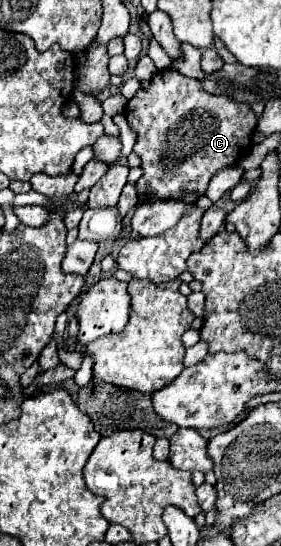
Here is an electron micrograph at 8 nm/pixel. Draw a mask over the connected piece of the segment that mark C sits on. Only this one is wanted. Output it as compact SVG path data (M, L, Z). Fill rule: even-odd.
M161 70L151 78L147 90L139 90L125 106L125 118L129 128L137 134L133 152L141 158L143 176L137 180L137 194L151 194L149 202L179 198L183 192L205 194L211 178L225 168L237 166L253 146L253 132L257 116L249 104L235 104L227 96L215 96L201 90L195 78L183 76L177 70Z

